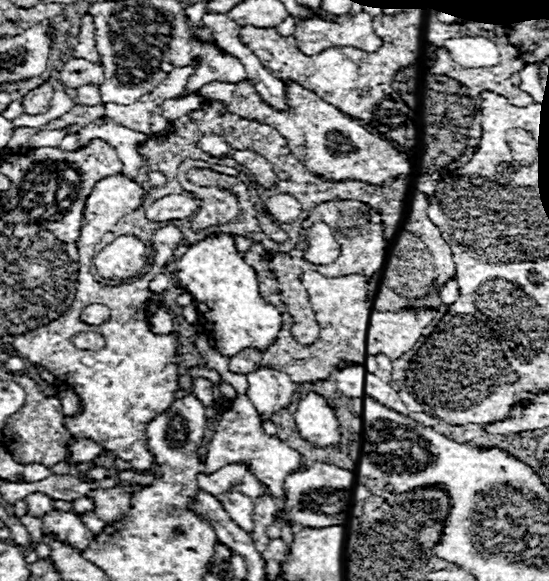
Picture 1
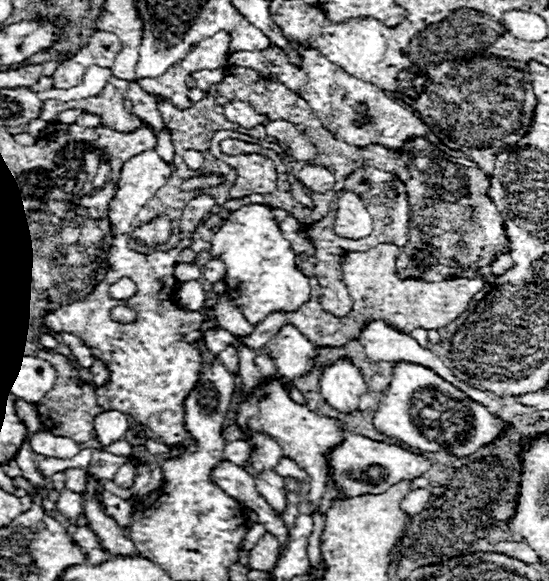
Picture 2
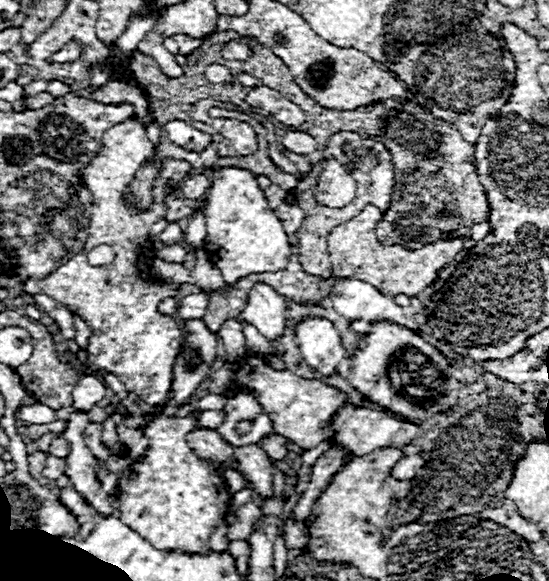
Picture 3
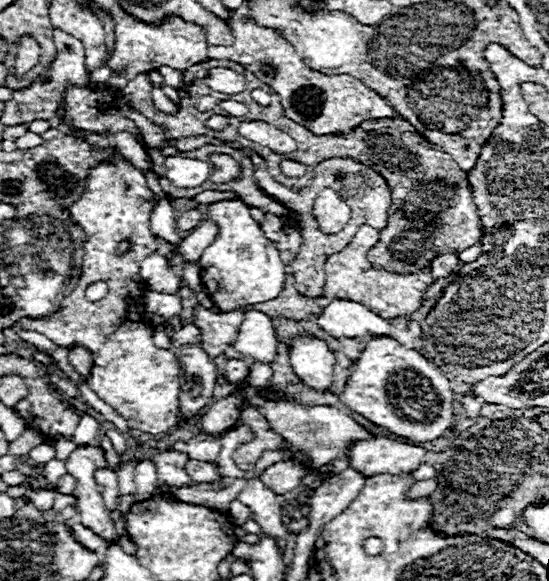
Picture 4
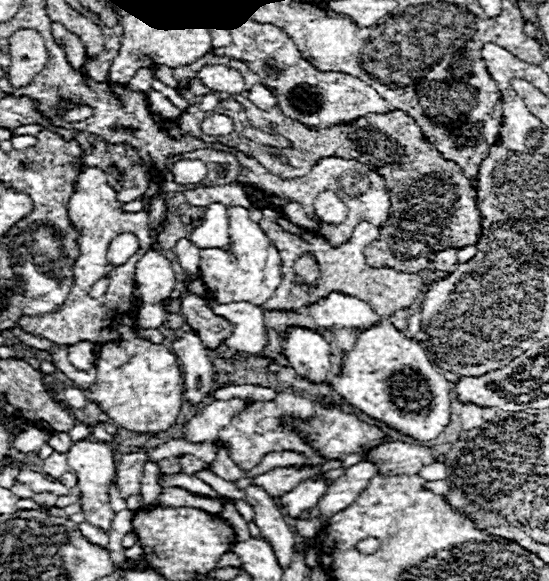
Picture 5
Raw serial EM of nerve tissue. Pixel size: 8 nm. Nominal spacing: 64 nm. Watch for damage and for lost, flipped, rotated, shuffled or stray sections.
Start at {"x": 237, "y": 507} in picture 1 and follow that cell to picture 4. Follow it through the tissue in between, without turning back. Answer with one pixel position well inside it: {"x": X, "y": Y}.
{"x": 267, "y": 512}

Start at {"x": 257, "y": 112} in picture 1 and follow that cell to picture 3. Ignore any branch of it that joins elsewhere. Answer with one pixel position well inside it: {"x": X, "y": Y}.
{"x": 338, "y": 78}

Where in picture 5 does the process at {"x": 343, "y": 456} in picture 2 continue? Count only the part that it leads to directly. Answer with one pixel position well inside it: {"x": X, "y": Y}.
{"x": 393, "y": 459}

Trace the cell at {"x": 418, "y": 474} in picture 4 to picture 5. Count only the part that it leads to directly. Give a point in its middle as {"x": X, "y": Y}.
{"x": 435, "y": 472}

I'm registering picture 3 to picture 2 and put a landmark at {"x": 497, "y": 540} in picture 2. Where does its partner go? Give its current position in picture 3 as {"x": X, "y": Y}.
{"x": 479, "y": 508}

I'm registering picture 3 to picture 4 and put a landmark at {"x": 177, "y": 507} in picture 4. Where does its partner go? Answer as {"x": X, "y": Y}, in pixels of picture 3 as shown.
{"x": 172, "y": 473}

